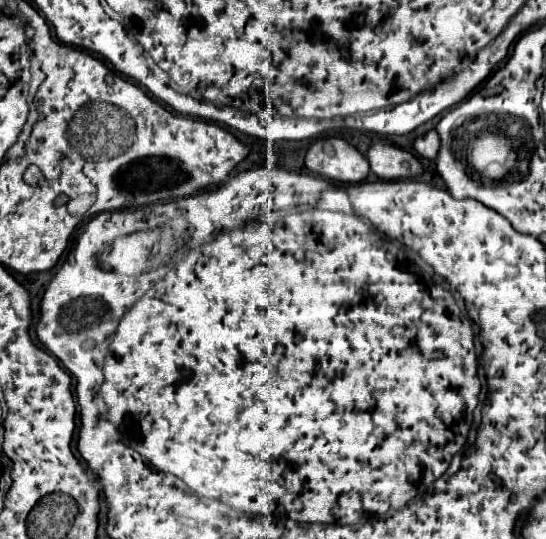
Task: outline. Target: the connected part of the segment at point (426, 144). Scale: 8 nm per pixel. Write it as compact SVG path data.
M429 130L425 136L415 140L413 148L417 150L419 156L433 160L437 156L437 152L439 152L439 134L435 130Z

